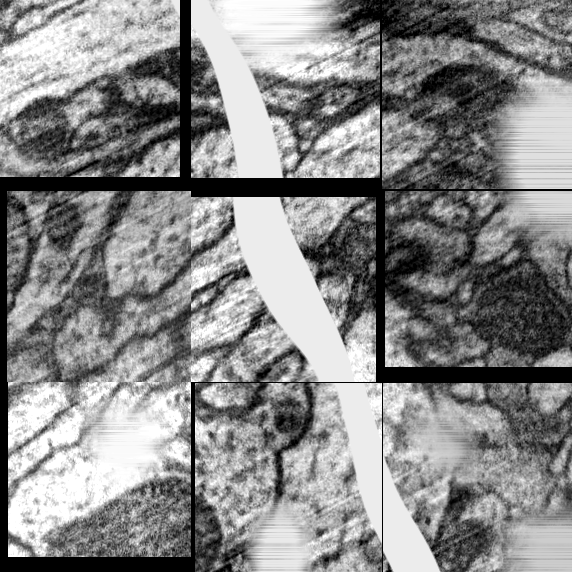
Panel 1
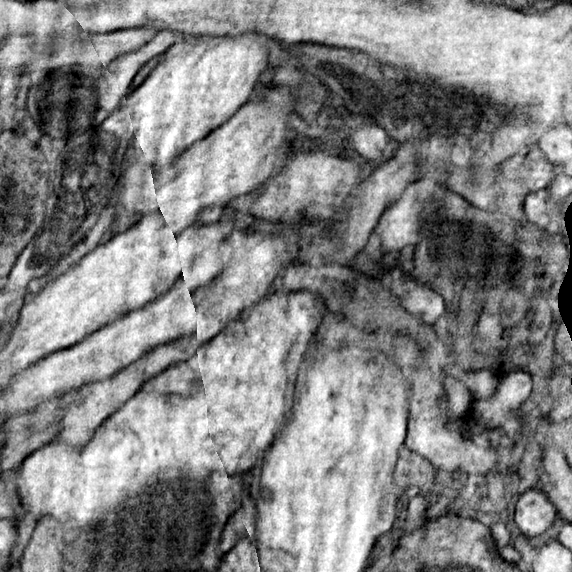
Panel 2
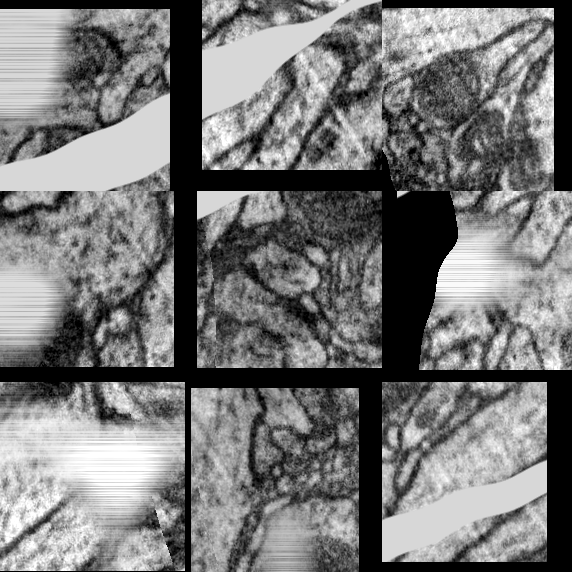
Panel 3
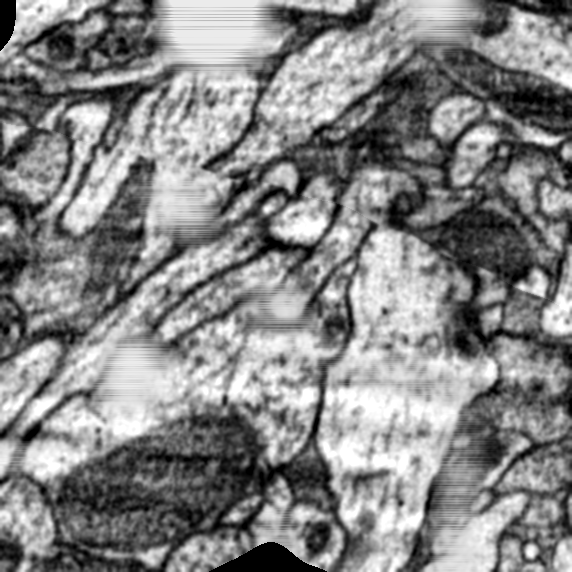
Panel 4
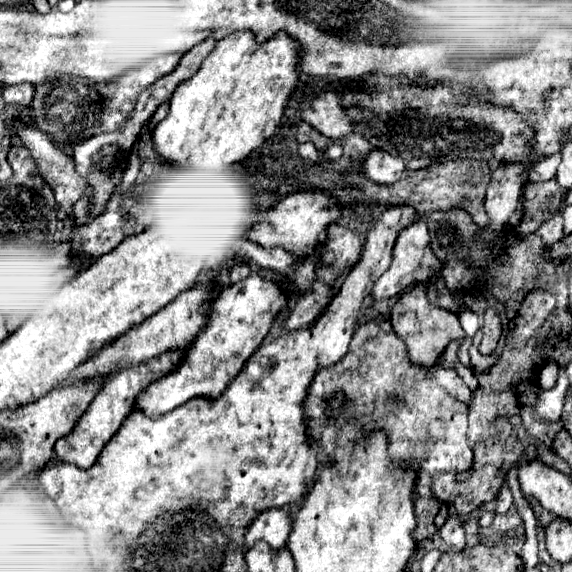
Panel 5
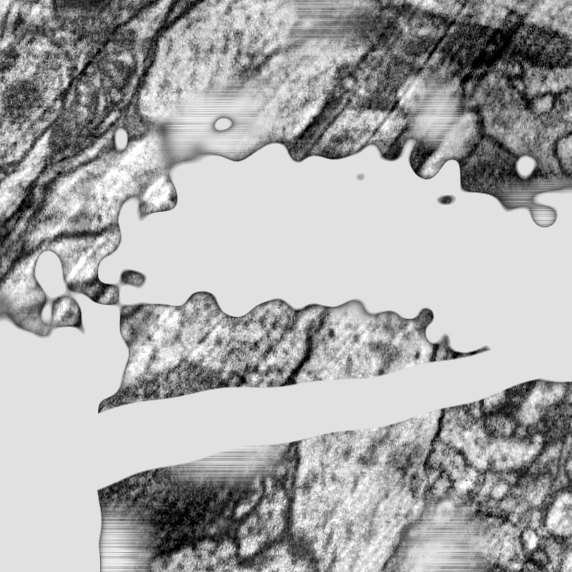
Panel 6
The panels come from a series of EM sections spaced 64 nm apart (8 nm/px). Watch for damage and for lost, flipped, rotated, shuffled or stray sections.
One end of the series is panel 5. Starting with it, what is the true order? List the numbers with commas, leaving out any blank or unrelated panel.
5, 3, 2, 6, 1, 4

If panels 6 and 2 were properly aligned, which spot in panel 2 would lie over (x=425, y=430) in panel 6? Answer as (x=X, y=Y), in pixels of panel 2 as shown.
(x=392, y=438)

